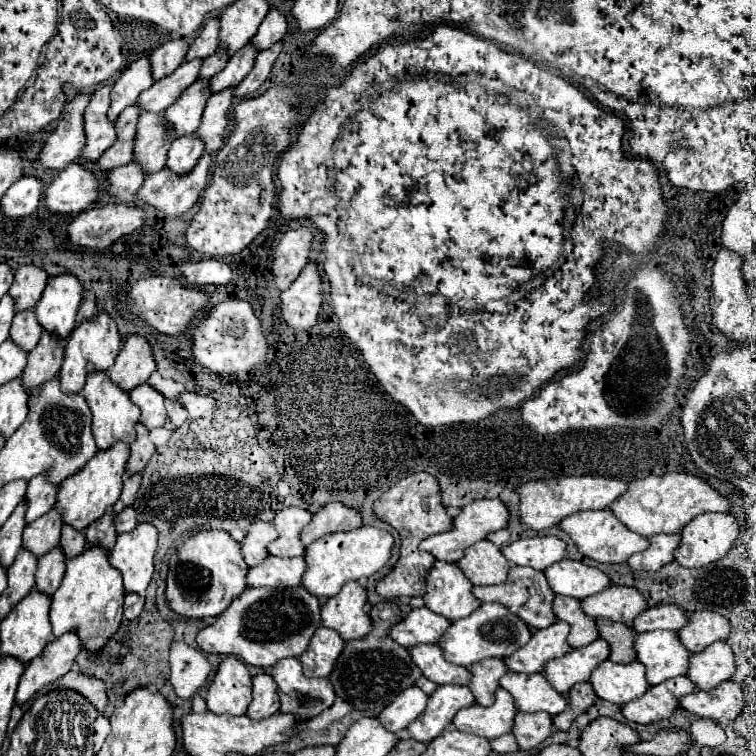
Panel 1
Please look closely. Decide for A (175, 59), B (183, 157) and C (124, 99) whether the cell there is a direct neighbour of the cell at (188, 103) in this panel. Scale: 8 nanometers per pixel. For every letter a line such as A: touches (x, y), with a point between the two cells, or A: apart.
A: apart
B: touches (186, 134)
C: apart

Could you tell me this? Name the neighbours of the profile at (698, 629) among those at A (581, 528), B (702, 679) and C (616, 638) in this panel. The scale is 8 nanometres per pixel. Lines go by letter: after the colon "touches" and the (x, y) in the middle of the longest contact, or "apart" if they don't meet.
A: apart
B: touches (708, 645)
C: apart

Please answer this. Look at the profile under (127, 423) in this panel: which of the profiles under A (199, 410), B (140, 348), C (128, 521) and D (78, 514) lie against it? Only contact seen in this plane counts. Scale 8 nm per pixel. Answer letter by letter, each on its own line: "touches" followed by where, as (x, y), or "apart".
A: apart
B: touches (115, 382)
C: apart
D: touches (113, 444)

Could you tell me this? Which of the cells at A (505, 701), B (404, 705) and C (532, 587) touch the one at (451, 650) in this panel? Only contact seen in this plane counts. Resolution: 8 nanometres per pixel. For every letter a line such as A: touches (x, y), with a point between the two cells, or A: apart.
A: apart
B: apart
C: touches (512, 612)

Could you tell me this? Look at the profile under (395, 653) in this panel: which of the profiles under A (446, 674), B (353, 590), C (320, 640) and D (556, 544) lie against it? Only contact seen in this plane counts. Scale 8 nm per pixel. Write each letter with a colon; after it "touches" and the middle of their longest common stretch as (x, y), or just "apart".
A: touches (414, 661)
B: touches (368, 633)
C: touches (336, 659)
D: apart

